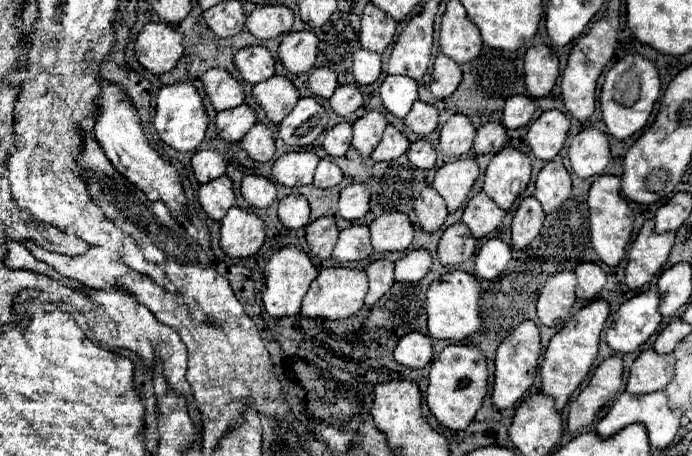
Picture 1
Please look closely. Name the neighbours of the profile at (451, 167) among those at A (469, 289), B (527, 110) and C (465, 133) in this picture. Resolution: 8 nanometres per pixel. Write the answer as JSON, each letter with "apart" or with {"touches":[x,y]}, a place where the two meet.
{"A":"apart","B":"apart","C":{"touches":[456,158]}}

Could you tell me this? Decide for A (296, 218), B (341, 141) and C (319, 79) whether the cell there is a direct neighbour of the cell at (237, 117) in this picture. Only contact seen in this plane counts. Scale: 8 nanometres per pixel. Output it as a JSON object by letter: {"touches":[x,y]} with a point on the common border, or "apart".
{"A":"apart","B":"apart","C":"apart"}

